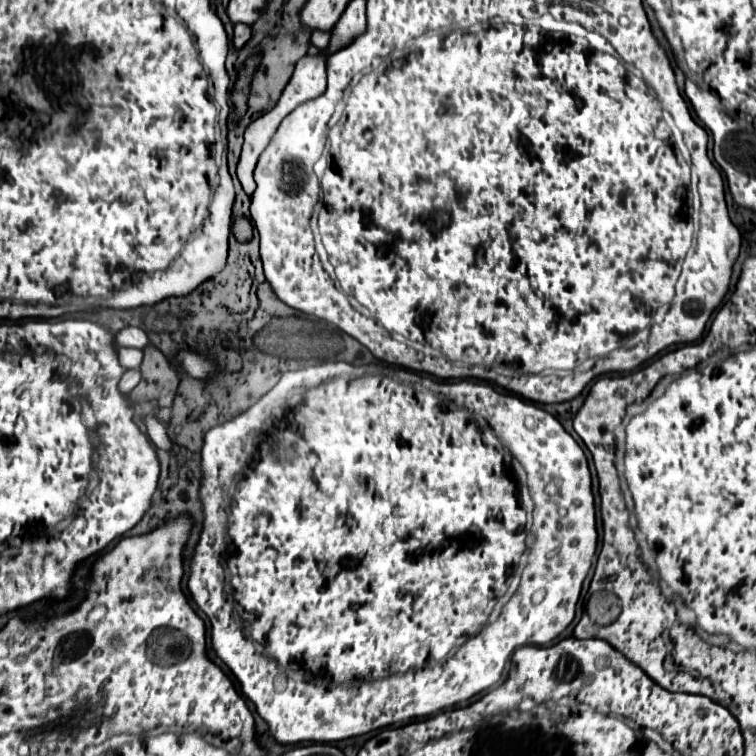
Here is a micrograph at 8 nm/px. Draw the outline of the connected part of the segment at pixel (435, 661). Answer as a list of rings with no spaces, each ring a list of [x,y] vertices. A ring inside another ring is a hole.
[[[344,361],[322,362],[303,370],[287,371],[273,389],[262,396],[259,403],[251,406],[247,413],[241,413],[239,417],[214,427],[205,434],[205,444],[201,450],[201,469],[201,501],[205,507],[205,527],[201,533],[201,541],[195,549],[189,591],[199,609],[211,621],[211,641],[217,657],[235,673],[243,693],[249,701],[253,701],[257,713],[267,721],[271,735],[285,745],[305,741],[343,741],[395,723],[409,723],[411,719],[435,715],[441,709],[453,707],[493,687],[499,681],[501,671],[513,649],[523,645],[545,645],[561,635],[573,621],[575,605],[579,601],[581,587],[591,569],[591,559],[597,547],[595,509],[589,509],[589,499],[593,497],[591,473],[583,449],[551,413],[539,409],[529,401],[521,401],[515,395],[505,395],[492,384],[436,381],[424,374],[409,373],[405,369],[387,367],[381,363],[359,367]],[[475,413],[479,413],[485,423],[479,423]],[[514,459],[527,471],[527,485],[535,503],[531,527],[533,545],[529,547],[529,561],[523,569],[519,589],[501,609],[501,615],[493,623],[487,623],[497,599],[509,587],[509,577],[519,563],[527,537],[525,509],[519,507],[519,485],[510,469]],[[238,477],[239,487],[235,487],[235,493],[231,497],[231,485]],[[223,511],[229,515],[227,531],[223,531]]]

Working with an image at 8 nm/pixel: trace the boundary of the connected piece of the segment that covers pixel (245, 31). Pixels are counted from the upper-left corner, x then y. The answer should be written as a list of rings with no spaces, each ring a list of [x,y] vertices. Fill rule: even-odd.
[[[237,23],[235,25],[235,35],[233,35],[233,43],[237,49],[241,49],[251,37],[251,27],[249,25],[243,25],[243,23]]]

